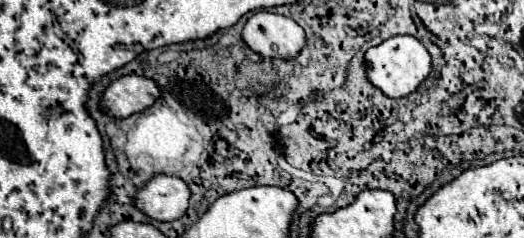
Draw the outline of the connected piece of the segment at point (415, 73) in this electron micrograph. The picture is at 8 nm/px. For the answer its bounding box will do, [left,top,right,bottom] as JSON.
[365,35,431,97]

